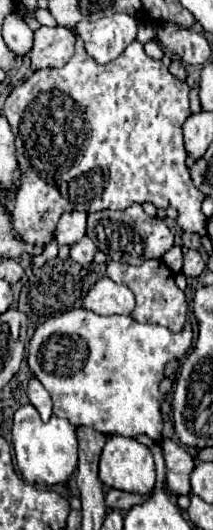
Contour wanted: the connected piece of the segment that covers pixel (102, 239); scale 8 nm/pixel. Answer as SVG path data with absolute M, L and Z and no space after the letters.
M131 205L125 211L99 211L99 213L89 213L87 217L87 235L95 241L97 249L109 255L113 261L127 263L127 265L141 265L147 259L161 259L171 247L173 247L173 233L169 227L159 219L159 217L149 217L141 205Z

